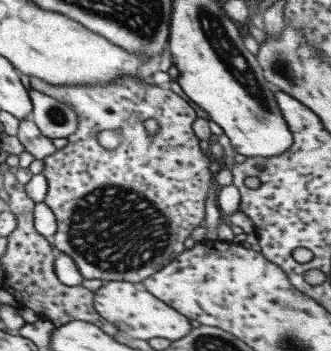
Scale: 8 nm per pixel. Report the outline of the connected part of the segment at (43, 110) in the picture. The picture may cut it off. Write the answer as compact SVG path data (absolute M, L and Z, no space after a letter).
M32 88L28 89L33 111L30 118L36 123L44 136L49 139L68 138L77 129L79 116L66 103L46 96Z

